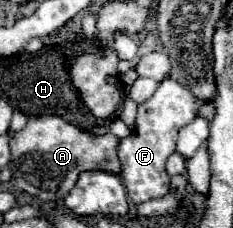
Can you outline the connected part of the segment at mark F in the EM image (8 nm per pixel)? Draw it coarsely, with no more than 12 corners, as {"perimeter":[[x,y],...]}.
{"perimeter":[[171,78],[139,104],[119,144],[123,184],[140,204],[169,192],[167,158],[199,114]]}

